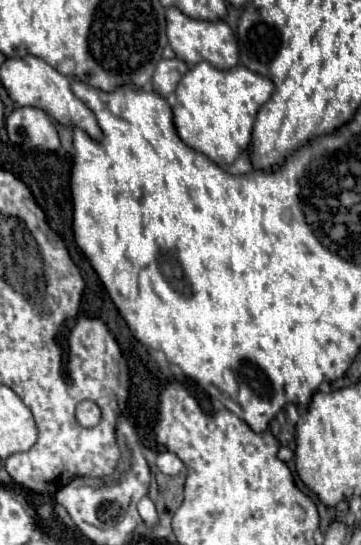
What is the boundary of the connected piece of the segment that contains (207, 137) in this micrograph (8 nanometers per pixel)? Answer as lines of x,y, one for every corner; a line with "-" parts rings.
202,61
198,65
194,65
182,77
182,81
178,83
178,89
176,89
176,105
172,107
172,111
174,111
174,123
178,129
178,135
186,145
208,155
216,165
228,167
248,147
248,143
252,139
252,125
256,119
256,113
270,99
272,91
274,91
274,83
270,79
266,79
260,73
250,71
244,65
236,65
232,69
222,71
222,69
216,69
210,63

